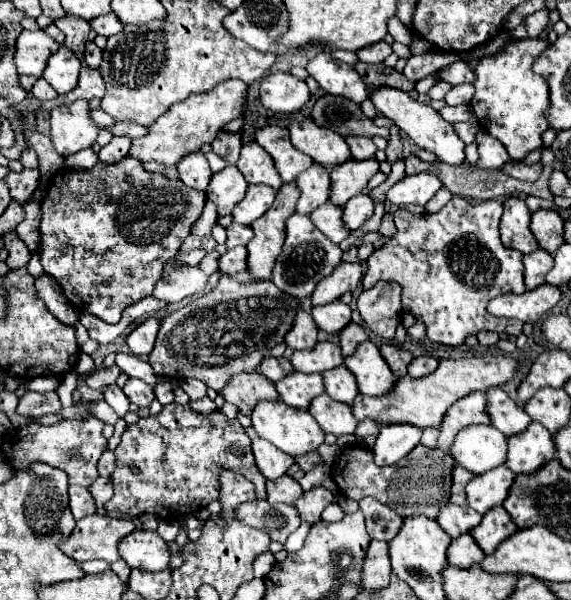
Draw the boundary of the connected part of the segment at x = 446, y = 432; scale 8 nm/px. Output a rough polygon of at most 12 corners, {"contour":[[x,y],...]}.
{"contour":[[469,393],[451,405],[437,447],[447,451],[457,431],[489,423],[485,393]]}

